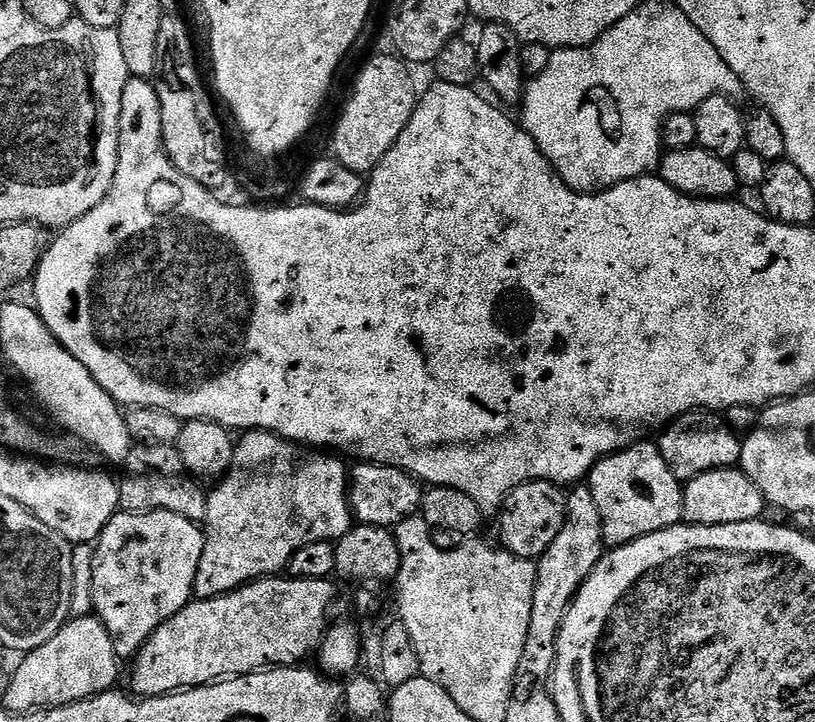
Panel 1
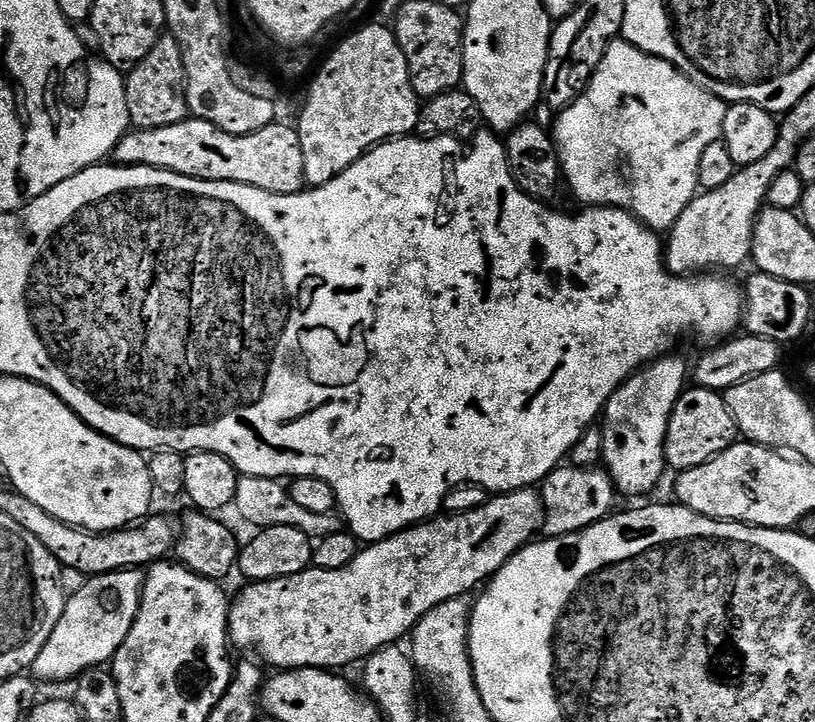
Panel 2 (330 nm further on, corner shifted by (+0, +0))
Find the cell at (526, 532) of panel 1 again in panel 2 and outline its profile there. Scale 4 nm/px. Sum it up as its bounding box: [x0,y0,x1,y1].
[538,466,618,538]

